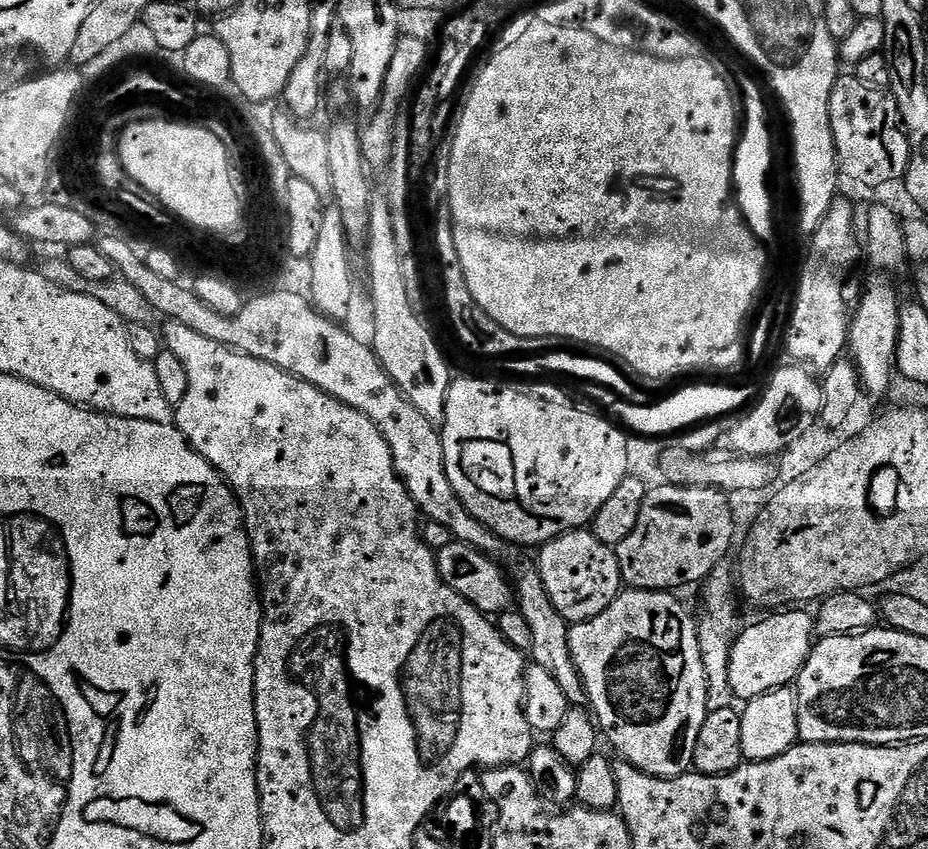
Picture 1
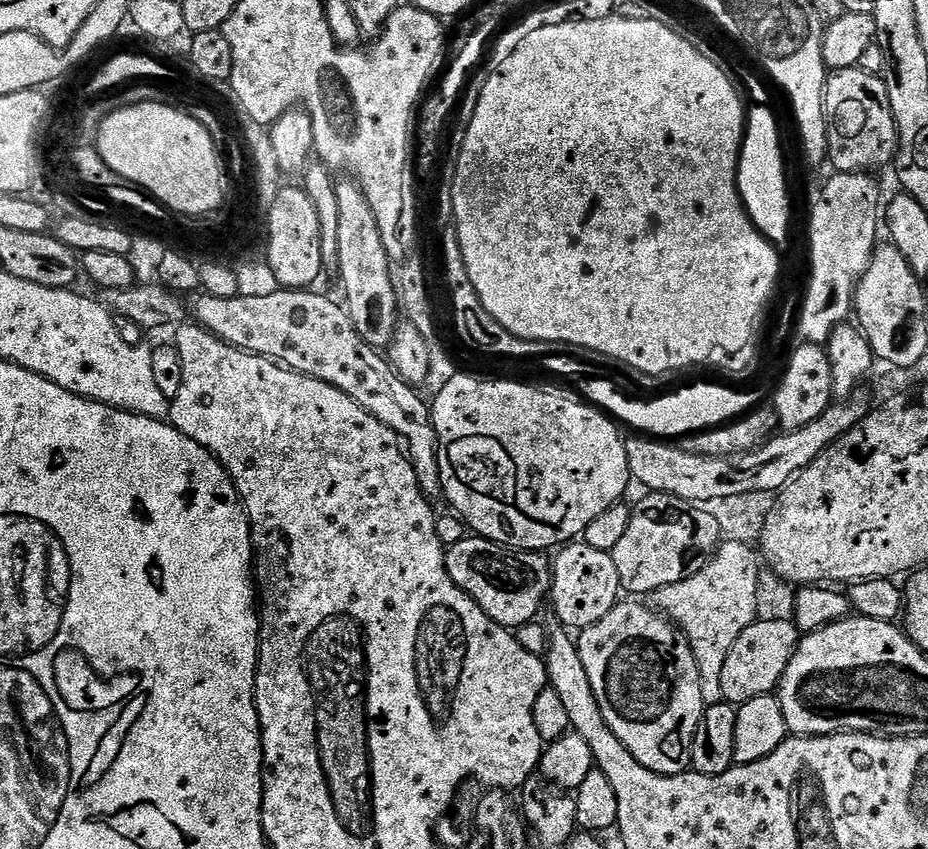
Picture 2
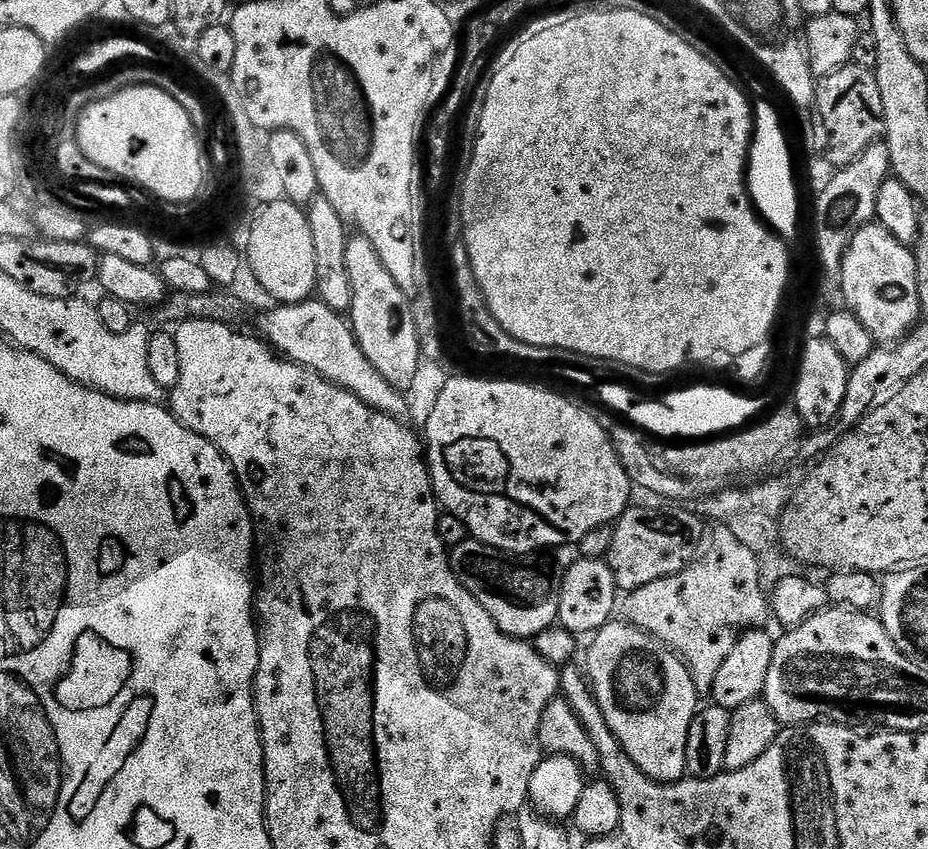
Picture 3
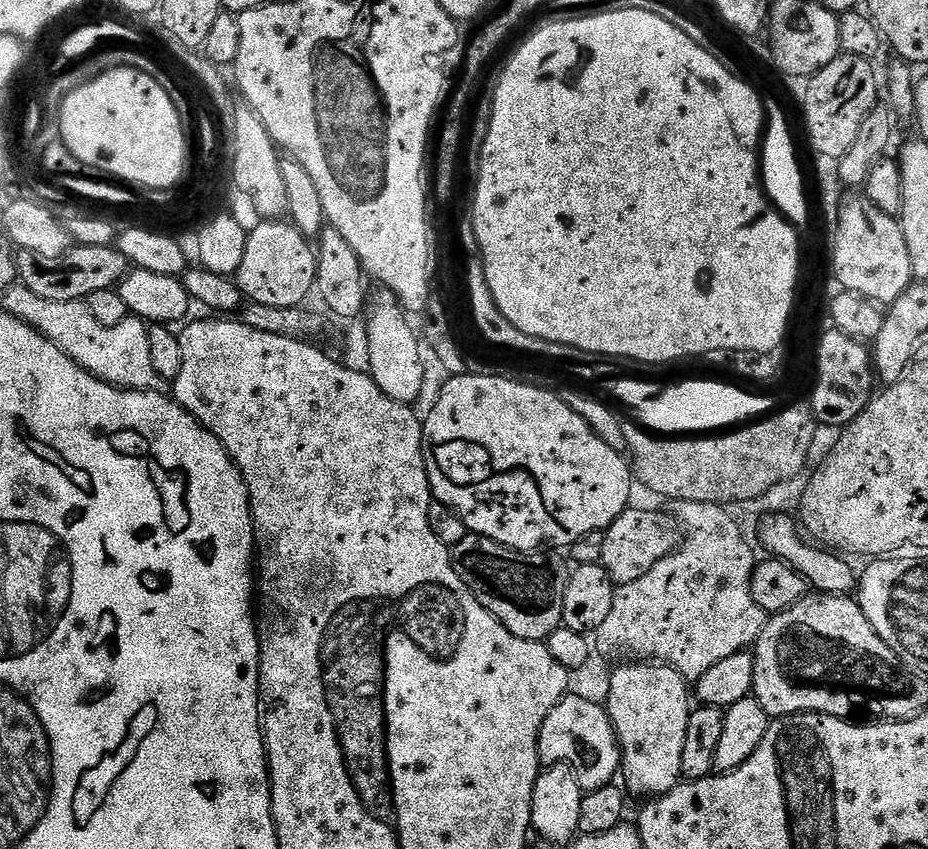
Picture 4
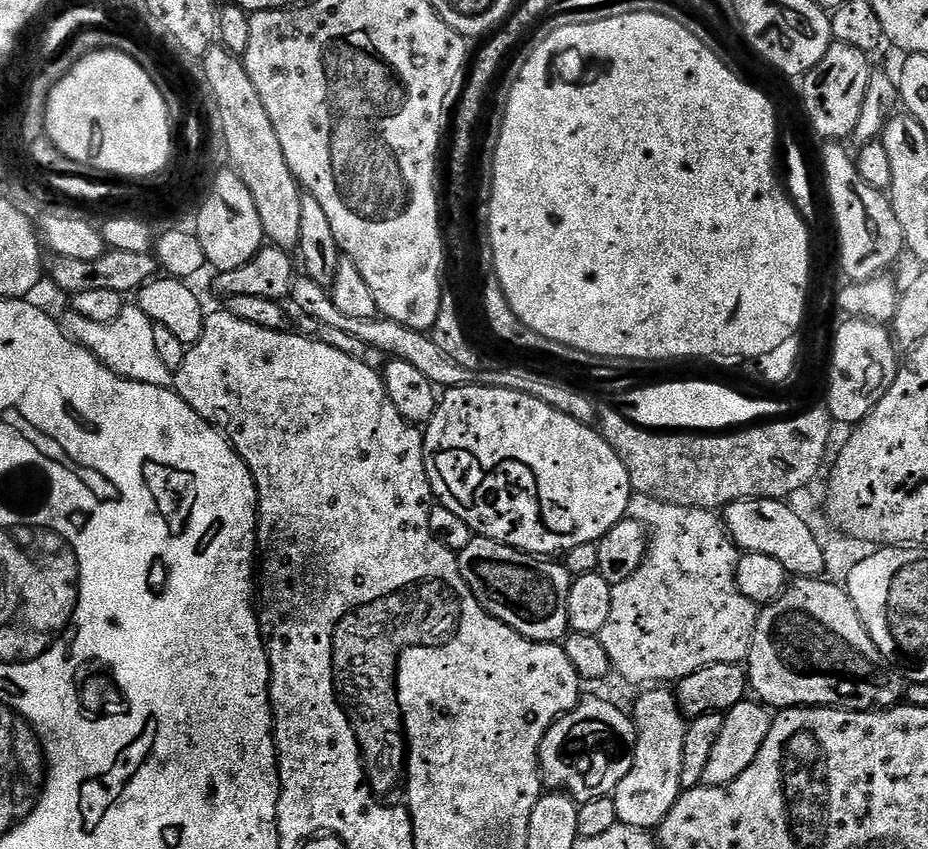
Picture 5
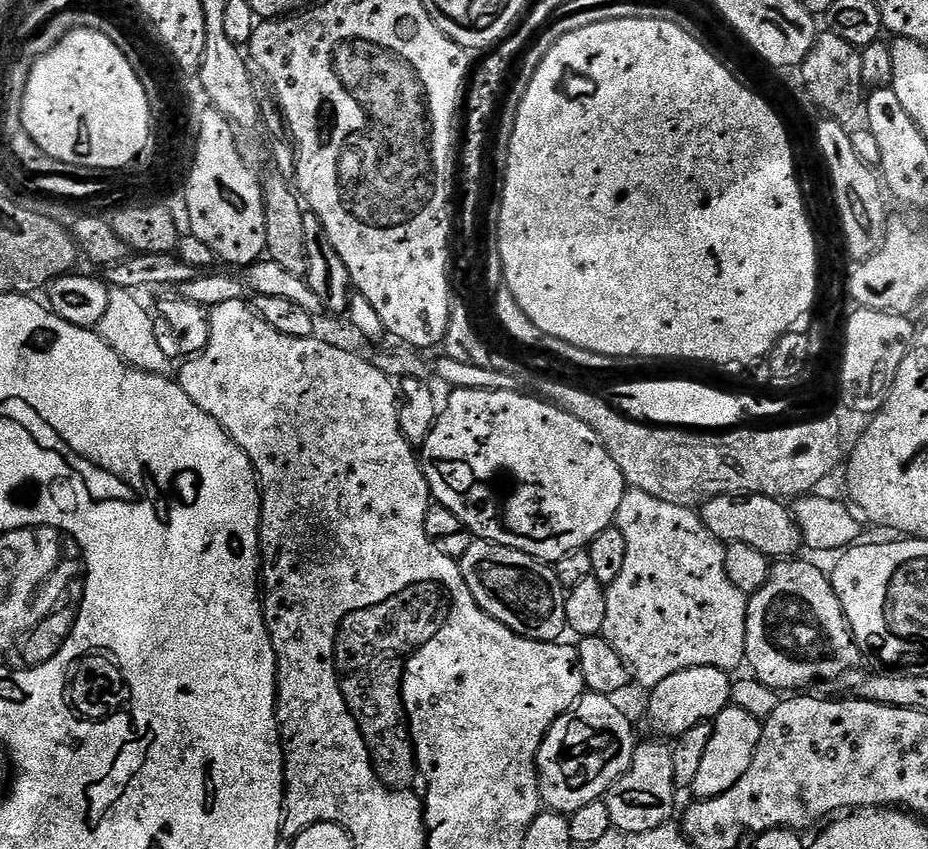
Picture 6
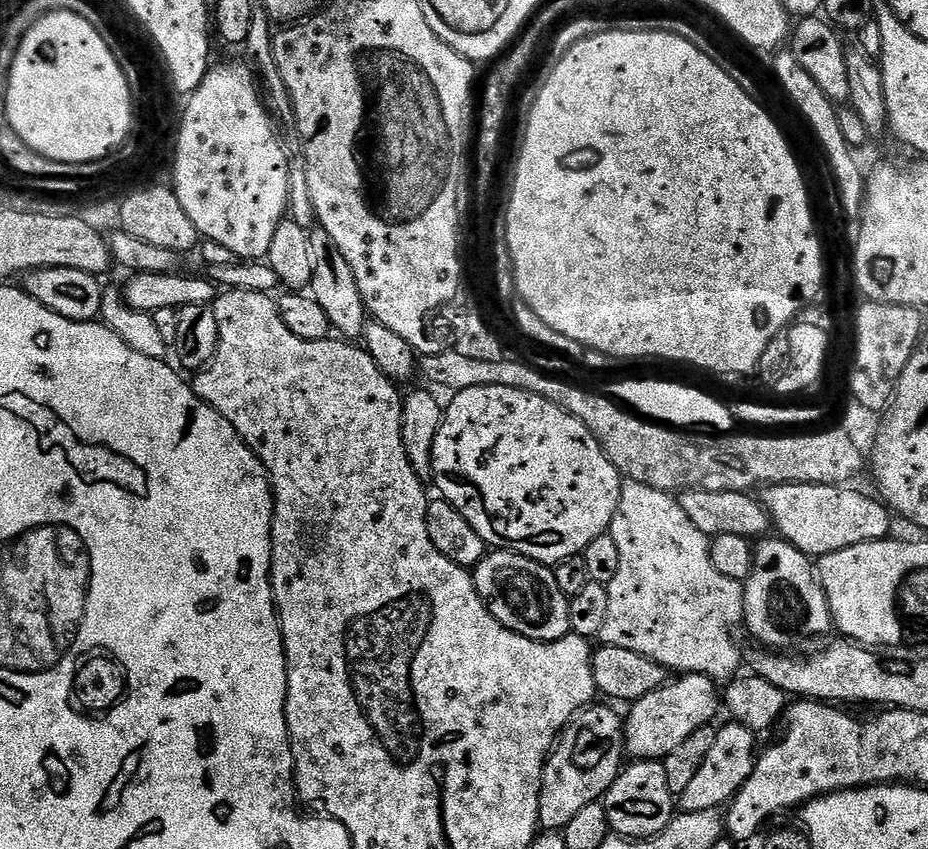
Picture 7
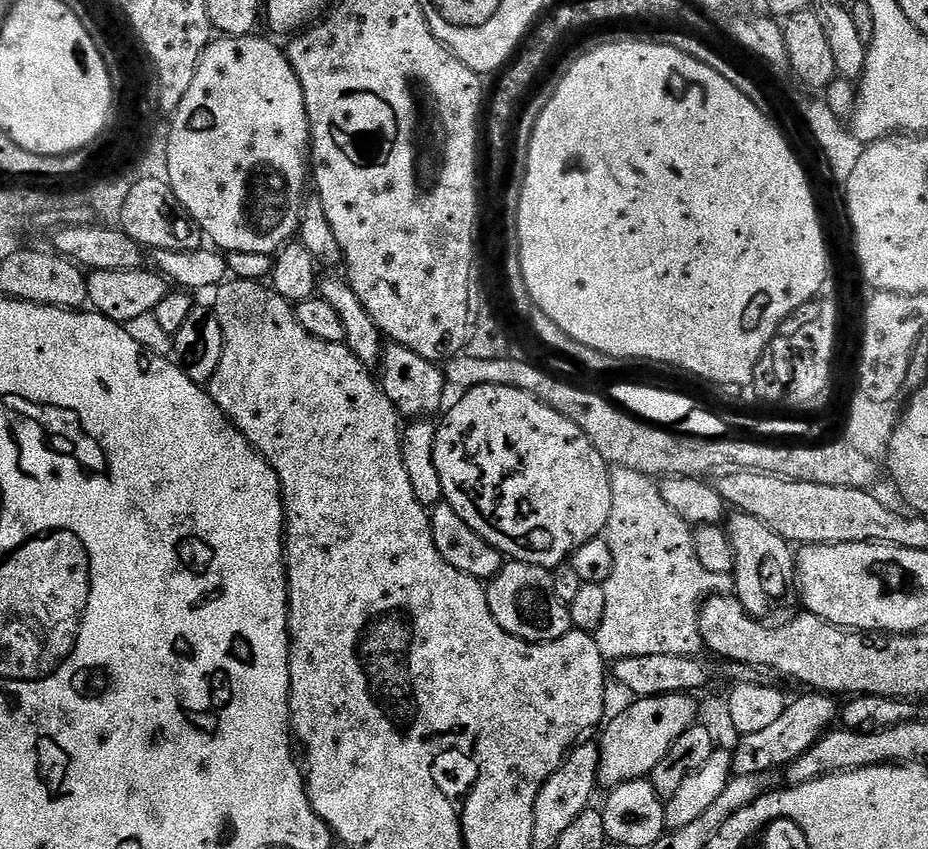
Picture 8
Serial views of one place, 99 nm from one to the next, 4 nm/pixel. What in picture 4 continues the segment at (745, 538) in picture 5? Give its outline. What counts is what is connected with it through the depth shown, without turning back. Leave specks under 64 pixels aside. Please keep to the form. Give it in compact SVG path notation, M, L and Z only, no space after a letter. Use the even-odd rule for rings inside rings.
M791 515L764 516L762 522L764 525L760 528L760 540L764 543L765 550L768 551L765 553L769 557L785 560L790 567L798 570L817 593L829 596L848 596L857 591L858 572L847 564L849 561L843 555L805 539L801 525Z

